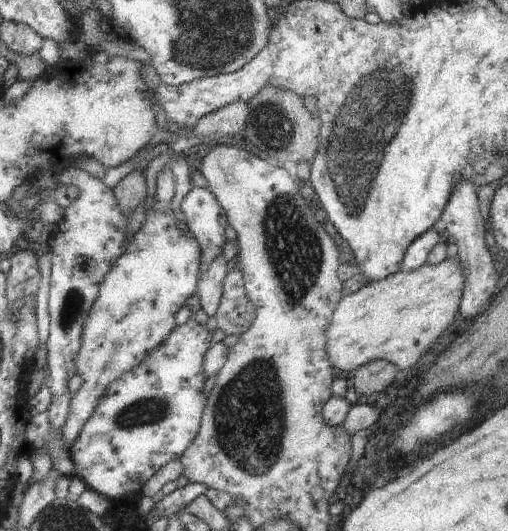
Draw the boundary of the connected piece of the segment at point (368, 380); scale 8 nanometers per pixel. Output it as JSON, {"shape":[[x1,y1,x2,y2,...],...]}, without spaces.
{"shape":[[376,360,360,369,353,375,354,388,362,396,384,392,394,382,398,368,386,360]]}

